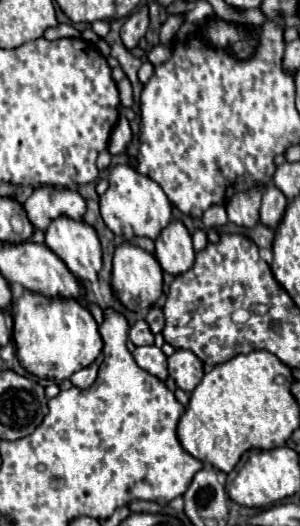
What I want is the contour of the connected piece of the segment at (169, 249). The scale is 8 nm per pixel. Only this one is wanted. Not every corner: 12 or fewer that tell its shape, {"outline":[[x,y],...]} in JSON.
{"outline":[[172,221],[156,241],[156,259],[170,275],[192,269],[188,229]]}

